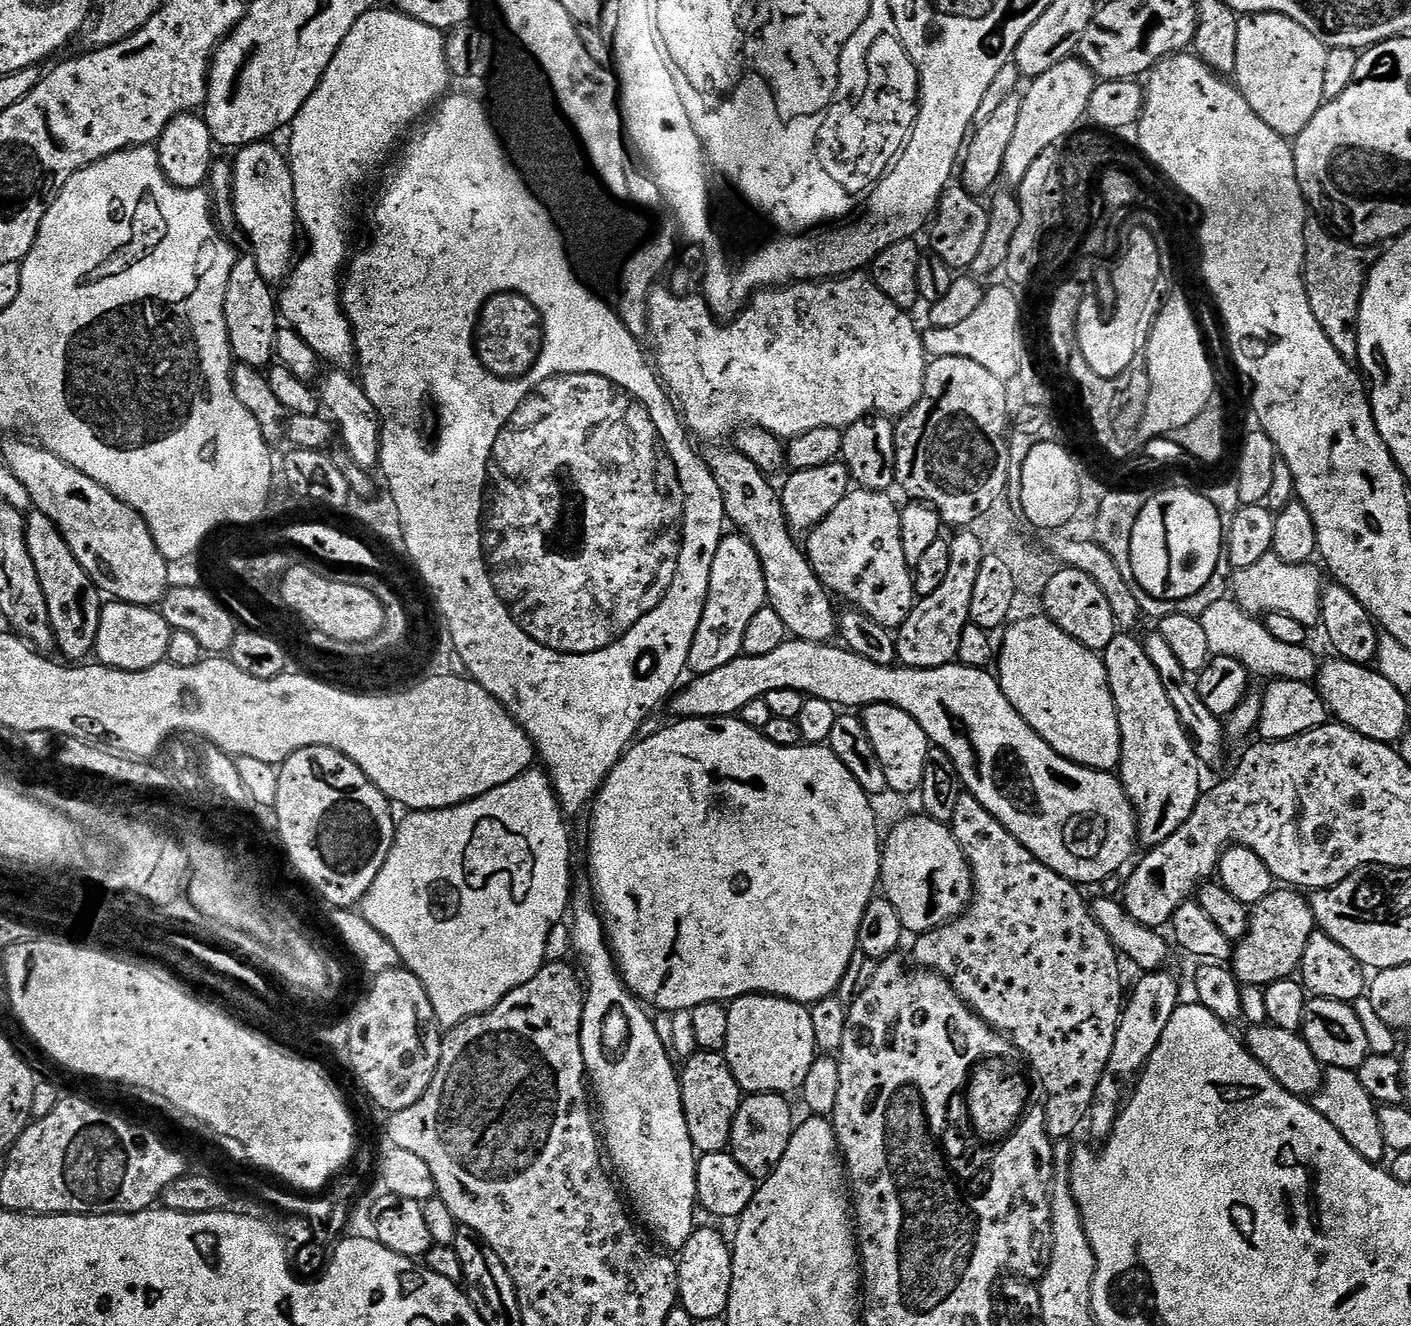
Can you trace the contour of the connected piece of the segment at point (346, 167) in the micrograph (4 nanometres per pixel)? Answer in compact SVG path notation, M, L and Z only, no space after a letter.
M395 7L370 9L354 22L314 94L310 94L306 106L298 110L291 122L292 141L286 152L292 165L296 217L300 219L303 239L308 239L308 253L297 259L291 276L283 285L284 293L278 296L278 312L283 319L284 316L288 319L285 320L287 327L300 335L318 357L328 359L332 366L348 366L344 364L353 363L356 355L352 323L344 315L342 303L342 273L350 260L348 236L344 233L348 224L348 203L372 168L378 167L384 156L392 151L395 153L410 129L419 125L449 91L445 39L445 33L434 26L426 26L426 22L410 18Z

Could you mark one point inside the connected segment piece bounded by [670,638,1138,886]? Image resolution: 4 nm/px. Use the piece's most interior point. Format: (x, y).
(1079, 822)

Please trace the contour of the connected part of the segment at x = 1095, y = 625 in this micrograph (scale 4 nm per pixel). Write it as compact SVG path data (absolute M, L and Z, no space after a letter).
M1061 567L1053 571L1050 582L1046 586L1042 597L1044 603L1043 611L1049 620L1052 620L1066 634L1070 634L1082 646L1092 649L1093 652L1100 654L1116 635L1118 629L1114 610L1110 610L1110 602L1106 602L1106 594L1082 570Z

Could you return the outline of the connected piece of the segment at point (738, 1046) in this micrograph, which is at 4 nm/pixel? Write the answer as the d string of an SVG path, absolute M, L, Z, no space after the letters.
M740 996L727 1005L727 1010L730 1023L722 1055L741 1093L799 1093L818 1058L811 1011L781 996Z

